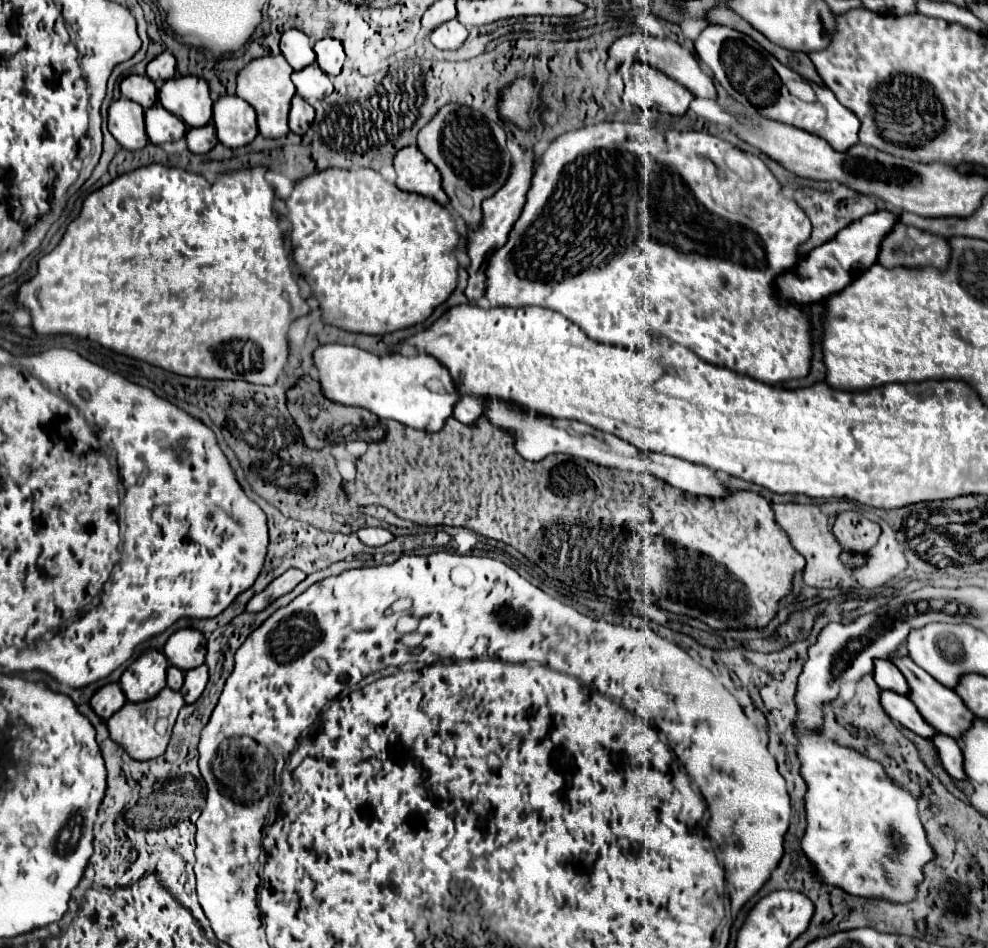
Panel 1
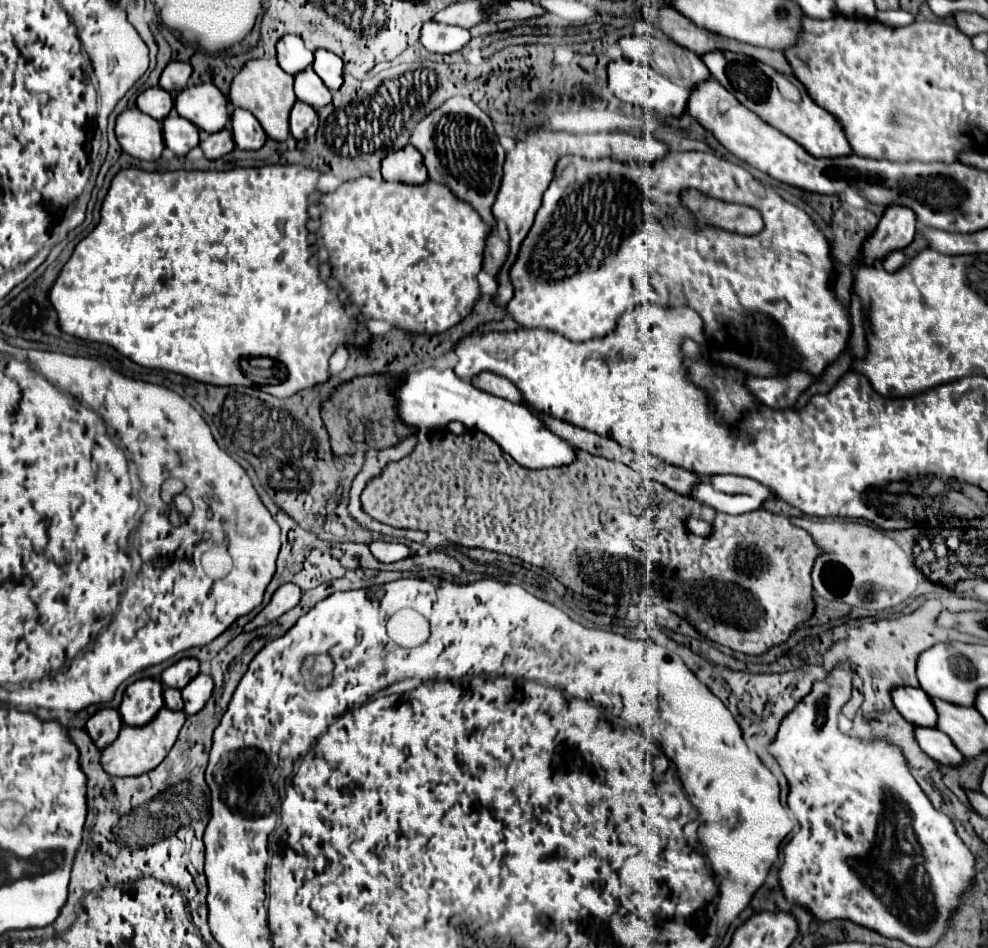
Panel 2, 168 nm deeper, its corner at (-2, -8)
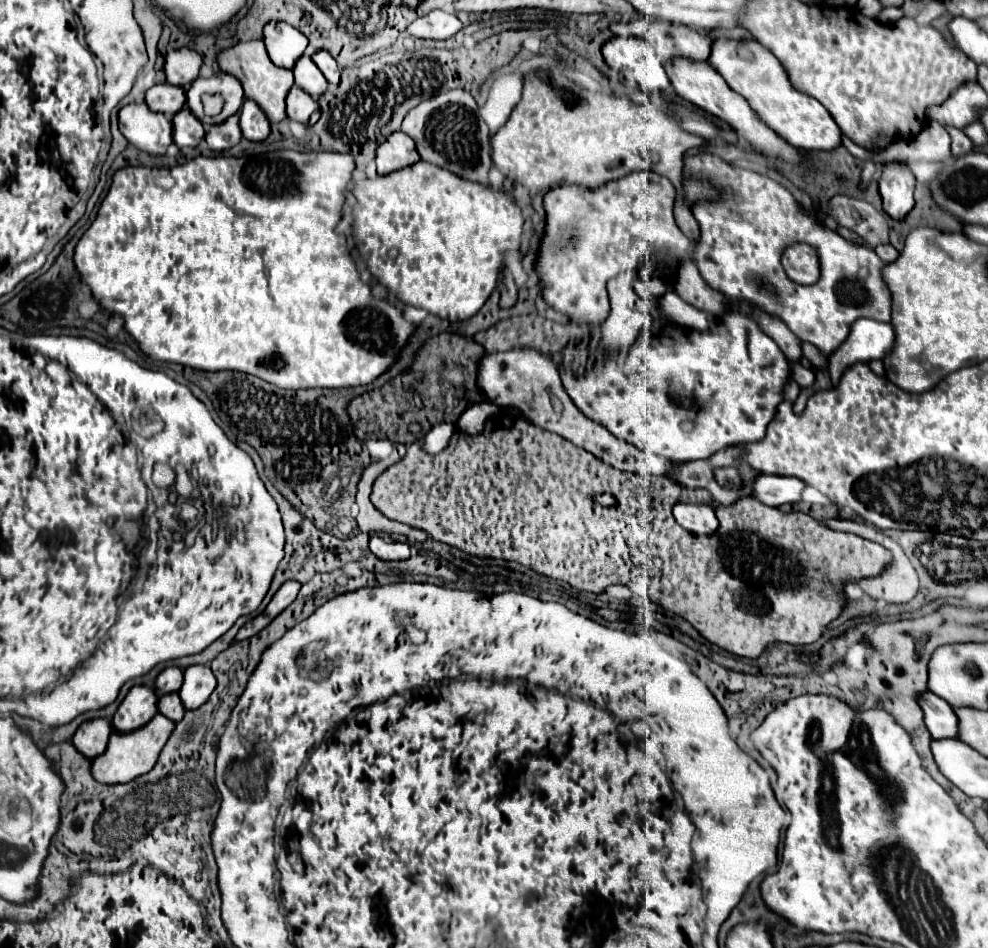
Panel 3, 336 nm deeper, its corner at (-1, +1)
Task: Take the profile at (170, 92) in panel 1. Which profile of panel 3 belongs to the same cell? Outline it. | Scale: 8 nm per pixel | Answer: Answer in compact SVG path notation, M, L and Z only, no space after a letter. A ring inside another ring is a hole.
M219 74L219 76L211 76L211 78L197 78L191 84L191 88L187 90L187 106L205 124L225 122L225 118L233 116L241 108L241 104L243 104L241 84L229 74ZM203 94L219 94L225 100L221 114L217 114L217 116L203 114L203 104L201 104Z

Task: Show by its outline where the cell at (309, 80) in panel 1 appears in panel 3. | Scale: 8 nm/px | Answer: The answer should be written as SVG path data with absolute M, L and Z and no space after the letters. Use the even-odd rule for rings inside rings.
M301 56L295 62L293 72L295 72L295 84L313 98L319 98L327 90L329 82L325 80L321 70L315 66L315 62L309 56Z

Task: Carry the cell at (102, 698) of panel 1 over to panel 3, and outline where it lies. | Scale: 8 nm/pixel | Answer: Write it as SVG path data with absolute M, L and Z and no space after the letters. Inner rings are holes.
M93 718L93 720L83 722L77 728L77 732L73 736L73 744L79 750L83 750L83 754L87 758L95 758L107 748L111 732L113 732L113 726L111 726L109 718Z

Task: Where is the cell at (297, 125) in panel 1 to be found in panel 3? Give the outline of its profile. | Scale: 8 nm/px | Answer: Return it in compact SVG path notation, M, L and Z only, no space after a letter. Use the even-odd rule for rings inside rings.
M293 86L289 90L289 96L287 96L287 116L289 116L289 120L309 124L317 112L319 112L319 104L307 92L303 92L297 86Z

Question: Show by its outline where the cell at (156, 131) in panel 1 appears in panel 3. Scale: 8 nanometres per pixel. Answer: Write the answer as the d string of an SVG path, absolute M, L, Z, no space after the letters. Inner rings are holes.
M183 108L173 116L173 142L179 148L185 148L185 146L195 148L203 136L205 136L203 124L193 116L189 108Z

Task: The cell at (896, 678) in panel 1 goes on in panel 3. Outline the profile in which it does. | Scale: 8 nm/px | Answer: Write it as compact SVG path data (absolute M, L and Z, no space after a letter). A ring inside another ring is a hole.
M929 690L917 700L925 714L925 726L931 732L931 738L957 738L957 718L945 700L933 696Z

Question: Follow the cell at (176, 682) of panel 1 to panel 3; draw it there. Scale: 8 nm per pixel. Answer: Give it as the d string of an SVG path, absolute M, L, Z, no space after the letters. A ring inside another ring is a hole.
M177 692L163 694L163 696L159 698L159 712L161 712L163 716L167 716L169 720L179 722L179 720L183 718L183 712L185 712L179 694L177 694Z

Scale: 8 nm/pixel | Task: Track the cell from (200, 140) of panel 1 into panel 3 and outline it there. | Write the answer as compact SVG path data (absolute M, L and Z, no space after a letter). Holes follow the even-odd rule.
M239 116L227 118L223 124L215 124L209 128L205 134L205 142L209 144L211 150L227 150L233 148L241 140L241 130L239 130Z

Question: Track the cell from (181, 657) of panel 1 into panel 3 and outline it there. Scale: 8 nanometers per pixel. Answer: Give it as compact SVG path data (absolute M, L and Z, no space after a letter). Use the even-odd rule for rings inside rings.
M167 666L155 682L155 688L159 694L169 694L169 692L177 692L181 688L183 682L183 670L177 666Z

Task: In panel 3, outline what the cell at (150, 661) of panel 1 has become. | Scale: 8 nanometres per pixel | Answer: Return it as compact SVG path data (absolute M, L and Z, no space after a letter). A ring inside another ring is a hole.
M133 686L113 716L115 730L135 730L157 714L157 692L149 686Z

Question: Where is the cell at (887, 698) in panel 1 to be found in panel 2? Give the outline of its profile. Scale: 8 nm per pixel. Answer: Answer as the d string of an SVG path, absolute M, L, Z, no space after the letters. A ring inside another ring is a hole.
M916 727L916 739L922 747L924 753L928 753L936 763L948 765L948 767L960 767L964 765L966 757L956 749L952 739L944 735L938 729L926 729L926 727Z

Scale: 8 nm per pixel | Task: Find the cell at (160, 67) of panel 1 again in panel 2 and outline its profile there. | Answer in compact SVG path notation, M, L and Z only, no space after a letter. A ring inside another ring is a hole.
M170 61L166 65L166 69L162 71L160 77L160 87L174 93L174 91L182 91L188 83L192 75L192 65L190 63L182 63L182 61Z

